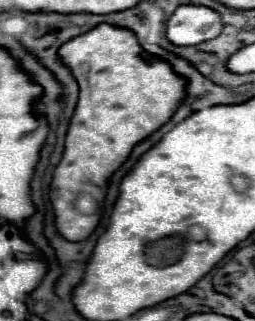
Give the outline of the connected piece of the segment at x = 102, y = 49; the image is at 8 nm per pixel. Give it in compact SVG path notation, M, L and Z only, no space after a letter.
M101 23L59 49L61 61L71 67L81 89L67 131L65 153L51 183L57 229L69 241L85 241L99 223L99 215L83 215L73 209L75 195L89 193L103 201L111 175L127 161L133 147L163 127L187 99L187 79L175 73L169 61L143 53L131 29L111 23Z

